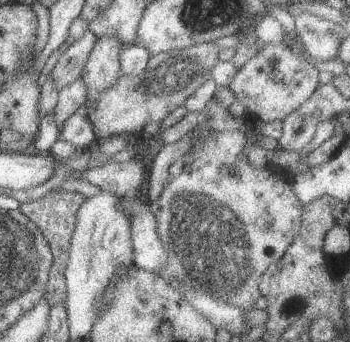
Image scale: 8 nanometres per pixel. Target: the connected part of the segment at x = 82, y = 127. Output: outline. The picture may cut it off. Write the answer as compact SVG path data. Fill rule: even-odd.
M85 109L74 112L62 126L62 130L59 130L59 140L70 142L76 148L86 151L94 148L96 143L96 136L94 136L94 130L92 130L92 124L88 122L86 118Z

